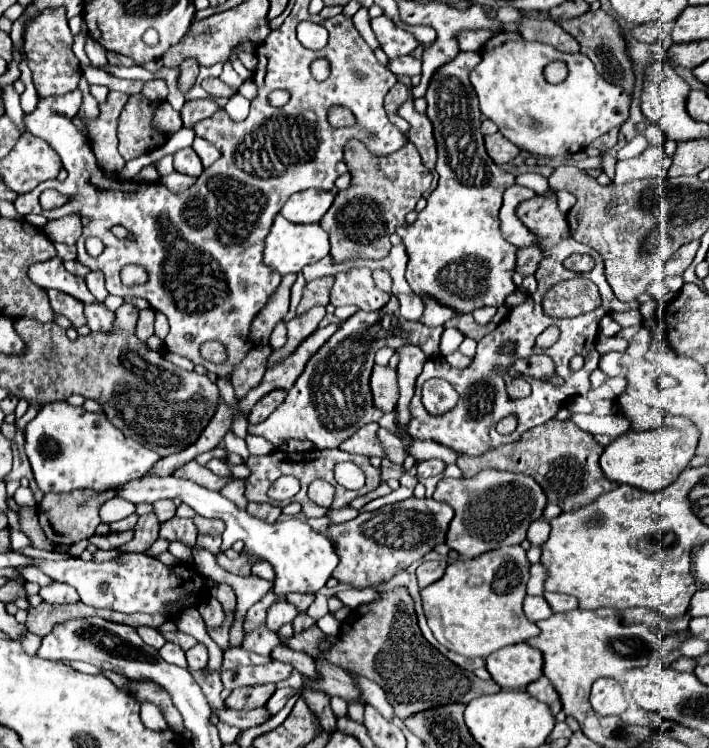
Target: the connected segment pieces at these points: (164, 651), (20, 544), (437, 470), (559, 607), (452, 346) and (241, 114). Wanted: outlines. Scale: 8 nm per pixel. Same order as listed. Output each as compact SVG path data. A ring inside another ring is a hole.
M167 642L167 644L159 650L159 654L163 656L163 660L167 660L167 662L173 662L173 664L177 664L177 666L187 668L187 662L185 662L185 652L183 652L177 644Z
M9 526L9 538L11 538L11 550L19 550L19 548L27 548L29 546L29 538L23 536L19 530Z
M423 460L417 464L417 476L419 478L429 478L429 476L437 476L445 470L445 462L443 460Z
M545 592L543 596L545 596L545 600L549 602L549 606L553 608L553 612L569 612L569 610L573 610L573 608L579 606L577 598L575 598L575 596L569 596L569 594Z
M445 328L441 338L439 350L441 350L441 354L451 354L451 352L455 352L457 348L459 348L459 344L463 342L463 336L458 336L457 331L450 331L450 329Z
M235 94L235 96L227 102L227 106L225 106L223 110L229 114L231 120L241 122L241 120L245 120L247 114L249 114L249 100L243 98L241 94Z

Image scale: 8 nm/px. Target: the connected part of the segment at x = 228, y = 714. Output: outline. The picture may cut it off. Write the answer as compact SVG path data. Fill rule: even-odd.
M265 706L255 708L255 710L243 710L243 712L235 712L231 708L225 708L225 710L215 710L215 714L219 716L221 722L237 726L239 730L245 730L245 728L251 728L251 726L259 726L259 724L269 720L269 710Z

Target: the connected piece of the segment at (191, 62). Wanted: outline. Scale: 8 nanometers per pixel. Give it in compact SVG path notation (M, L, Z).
M189 58L187 62L181 62L181 76L179 76L179 88L183 92L187 92L193 84L195 84L195 78L199 74L199 64L195 62L195 58Z

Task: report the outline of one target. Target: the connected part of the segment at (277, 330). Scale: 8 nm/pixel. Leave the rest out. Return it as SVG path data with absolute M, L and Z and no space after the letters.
M279 322L279 324L273 328L271 336L269 336L269 346L271 346L273 350L275 350L275 348L283 348L285 342L287 342L287 328L285 328L285 322Z

